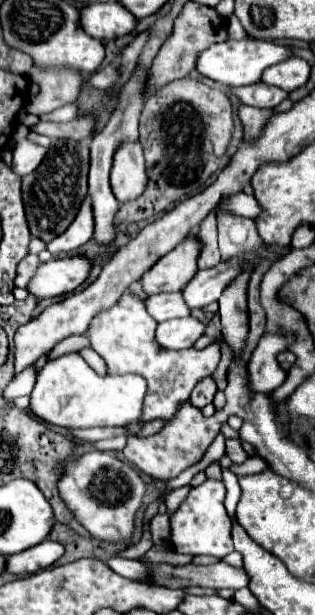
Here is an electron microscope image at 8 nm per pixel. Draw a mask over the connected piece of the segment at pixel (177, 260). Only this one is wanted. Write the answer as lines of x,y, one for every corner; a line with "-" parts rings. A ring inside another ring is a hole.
190,237
176,245
142,275
140,283
148,297
164,291
180,291
184,283
194,277
198,259
198,243
194,243
194,239
196,237

